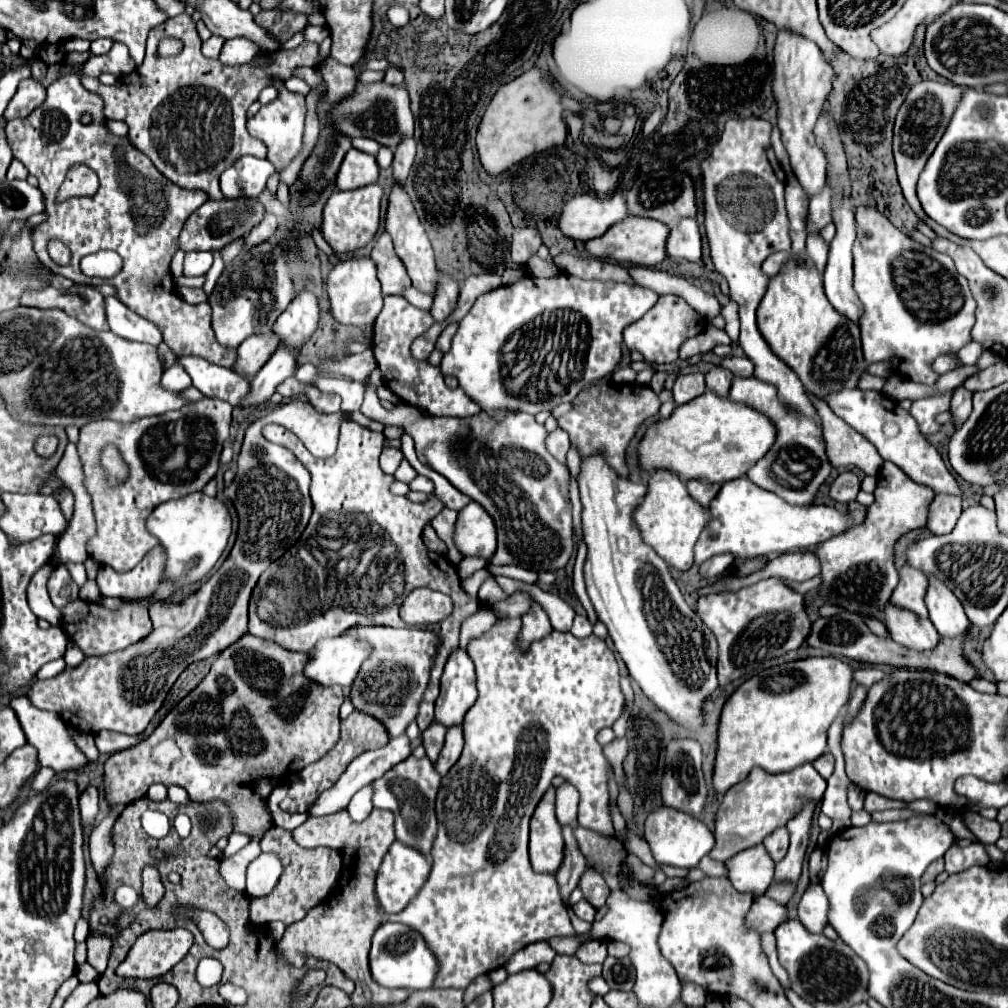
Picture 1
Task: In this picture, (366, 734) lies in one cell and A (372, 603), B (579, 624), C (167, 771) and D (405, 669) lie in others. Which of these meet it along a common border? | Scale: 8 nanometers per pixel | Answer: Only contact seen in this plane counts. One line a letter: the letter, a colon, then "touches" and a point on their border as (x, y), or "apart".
A: apart
B: apart
C: touches (326, 753)
D: touches (376, 718)

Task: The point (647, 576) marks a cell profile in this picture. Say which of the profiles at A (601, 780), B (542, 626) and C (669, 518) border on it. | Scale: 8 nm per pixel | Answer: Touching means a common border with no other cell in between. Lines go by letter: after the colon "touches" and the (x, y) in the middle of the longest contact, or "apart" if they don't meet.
A: touches (618, 658)
B: apart
C: touches (660, 555)

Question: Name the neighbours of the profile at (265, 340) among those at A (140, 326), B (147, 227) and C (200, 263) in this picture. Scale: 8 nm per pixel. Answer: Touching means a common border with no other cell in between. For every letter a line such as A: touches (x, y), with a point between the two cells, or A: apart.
A: apart
B: touches (236, 358)
C: apart

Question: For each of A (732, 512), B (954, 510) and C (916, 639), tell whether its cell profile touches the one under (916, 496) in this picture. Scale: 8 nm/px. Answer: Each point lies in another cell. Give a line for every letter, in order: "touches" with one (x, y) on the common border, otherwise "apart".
A: touches (834, 537)
B: touches (928, 511)
C: touches (885, 611)

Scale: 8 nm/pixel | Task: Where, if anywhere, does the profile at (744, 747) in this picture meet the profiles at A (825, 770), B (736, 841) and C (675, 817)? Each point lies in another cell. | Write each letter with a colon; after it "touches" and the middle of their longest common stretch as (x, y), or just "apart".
A: touches (819, 756)
B: touches (766, 772)
C: apart

